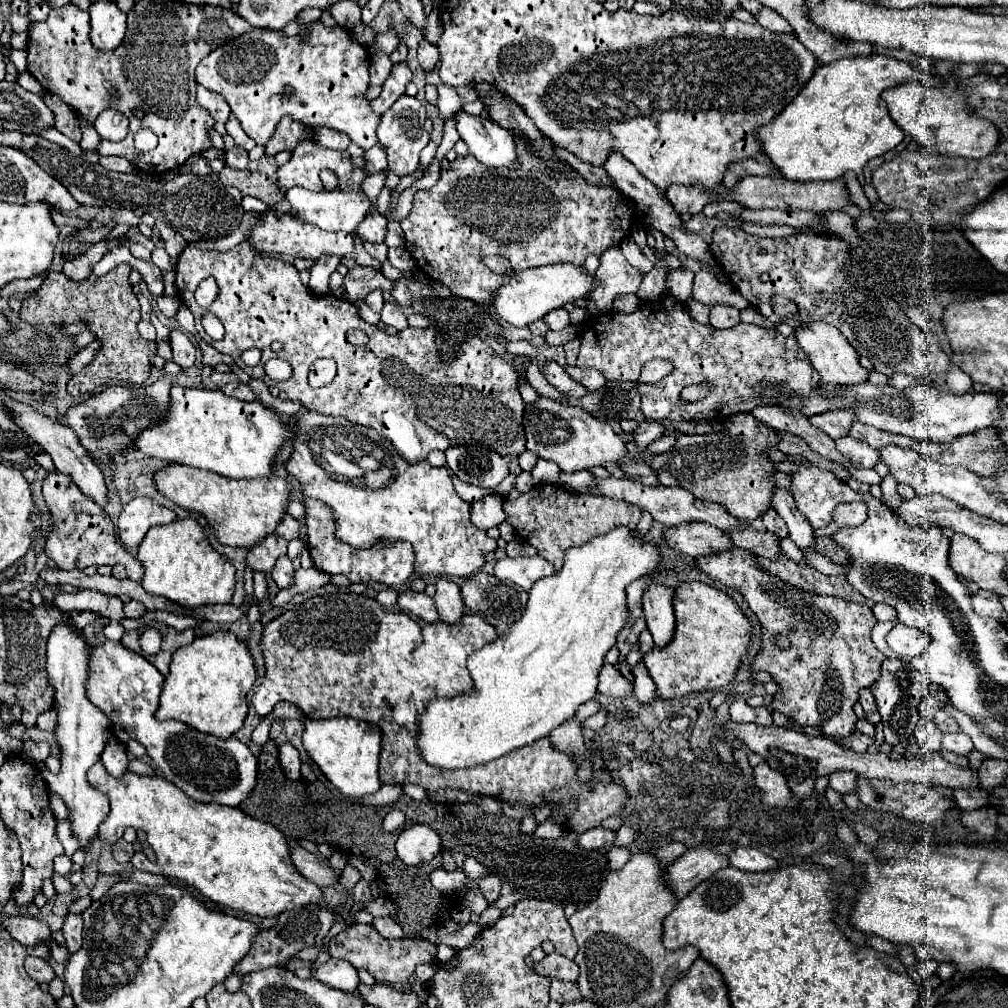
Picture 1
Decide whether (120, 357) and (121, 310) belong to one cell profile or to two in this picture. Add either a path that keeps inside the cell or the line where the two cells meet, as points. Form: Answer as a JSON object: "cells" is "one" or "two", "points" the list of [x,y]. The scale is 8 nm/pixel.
{"cells":"one","points":[[126,358]]}

